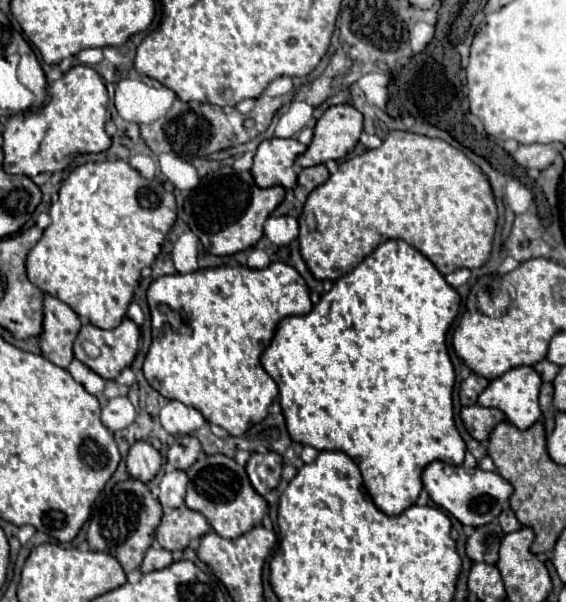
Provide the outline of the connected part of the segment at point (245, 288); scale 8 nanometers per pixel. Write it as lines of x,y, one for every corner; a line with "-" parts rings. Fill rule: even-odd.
274,262
262,269
204,268
190,274
160,276
148,288
152,316
152,344
144,362
144,376
164,398
196,408
202,416
222,426
232,436
242,436
252,424
268,416
272,400
278,396
276,382
260,364
260,354
270,346
276,326
286,316
308,314
312,310
304,278
288,264

